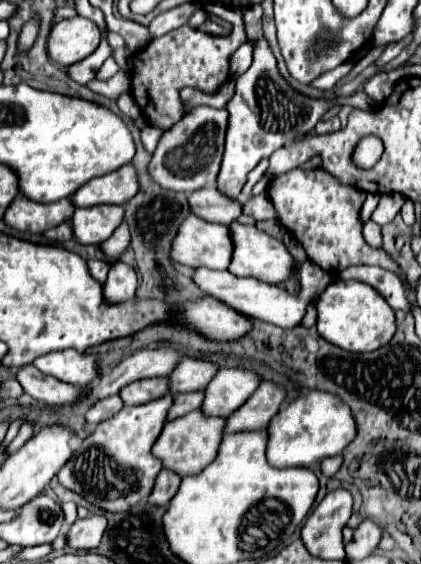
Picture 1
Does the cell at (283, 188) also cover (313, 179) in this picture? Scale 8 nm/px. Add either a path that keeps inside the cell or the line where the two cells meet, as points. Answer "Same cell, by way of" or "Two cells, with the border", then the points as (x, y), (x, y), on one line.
Same cell, by way of (298, 193)

